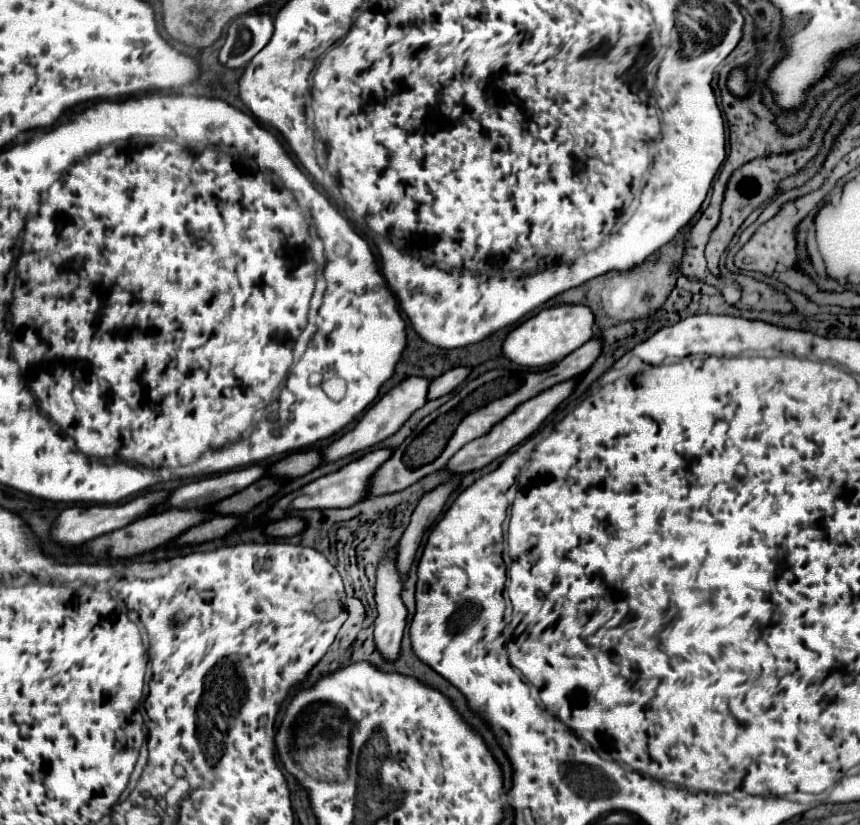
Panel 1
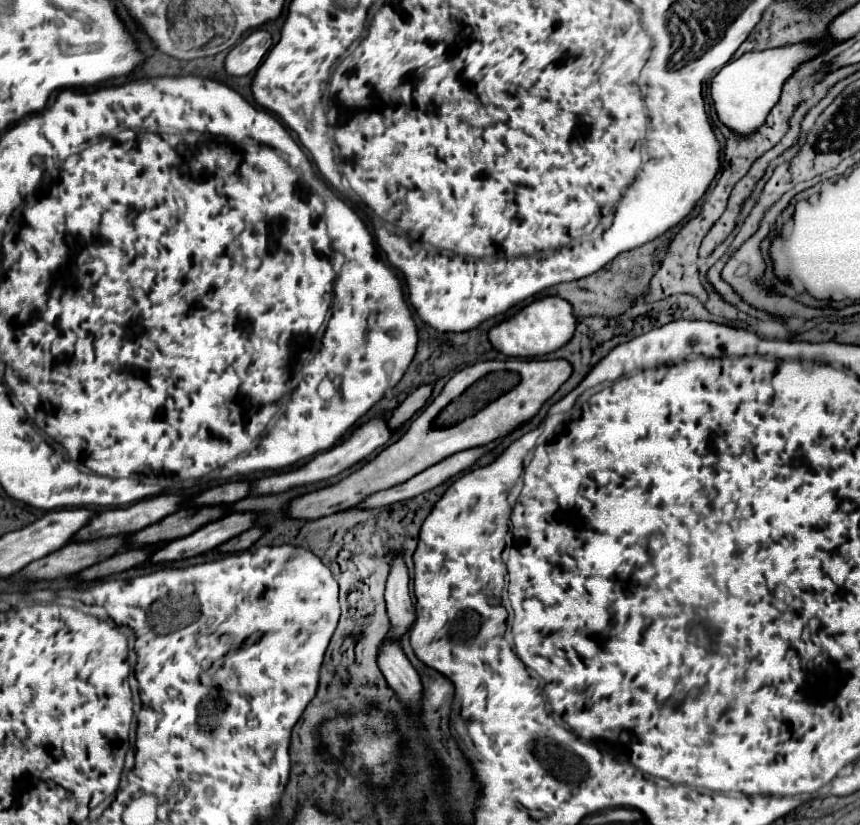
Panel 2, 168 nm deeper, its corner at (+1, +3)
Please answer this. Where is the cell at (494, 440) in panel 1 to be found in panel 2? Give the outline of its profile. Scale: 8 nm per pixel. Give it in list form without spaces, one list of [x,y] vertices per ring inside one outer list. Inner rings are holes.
[[[499,437],[499,439],[495,439],[495,441],[487,443],[487,445],[481,445],[481,447],[459,451],[459,453],[443,459],[441,463],[417,473],[415,477],[411,477],[409,481],[405,481],[401,485],[395,485],[391,489],[379,491],[379,493],[373,493],[371,497],[361,501],[359,507],[381,507],[381,505],[391,505],[391,503],[399,503],[399,501],[417,497],[417,495],[421,495],[421,493],[445,483],[447,479],[463,473],[465,469],[473,467],[479,457],[483,457],[489,451],[493,451],[501,441],[503,441],[503,437]]]

